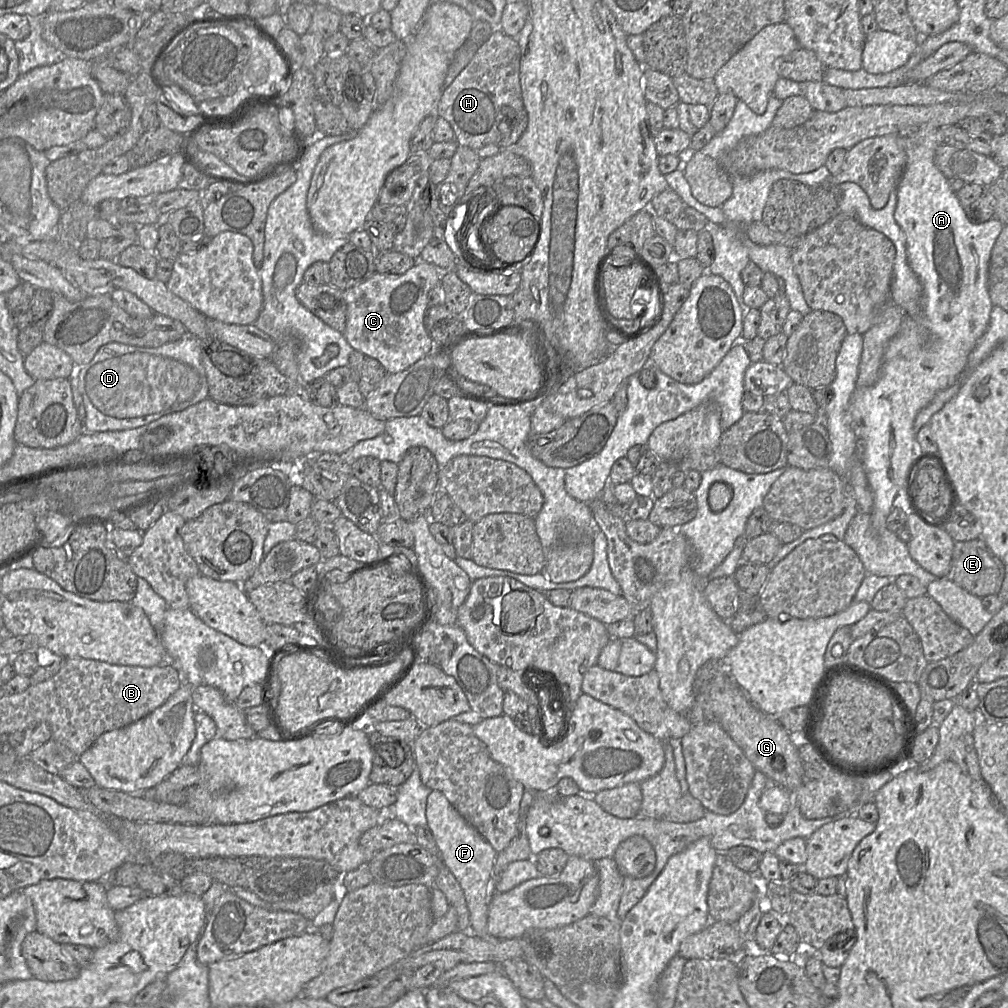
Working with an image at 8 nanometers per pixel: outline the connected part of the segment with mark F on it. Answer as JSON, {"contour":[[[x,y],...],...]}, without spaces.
{"contour":[[[432,790],[426,802],[426,820],[444,864],[459,882],[470,913],[470,929],[474,935],[488,935],[488,908],[494,894],[492,870],[498,852],[450,804],[442,792]]]}

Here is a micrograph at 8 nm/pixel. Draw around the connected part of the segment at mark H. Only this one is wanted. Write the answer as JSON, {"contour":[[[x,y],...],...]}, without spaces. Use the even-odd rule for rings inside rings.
{"contour":[[[495,28],[467,66],[444,88],[436,115],[451,125],[458,145],[473,150],[489,144],[500,149],[511,148],[528,124],[520,85],[520,47],[517,37],[507,36]]]}

